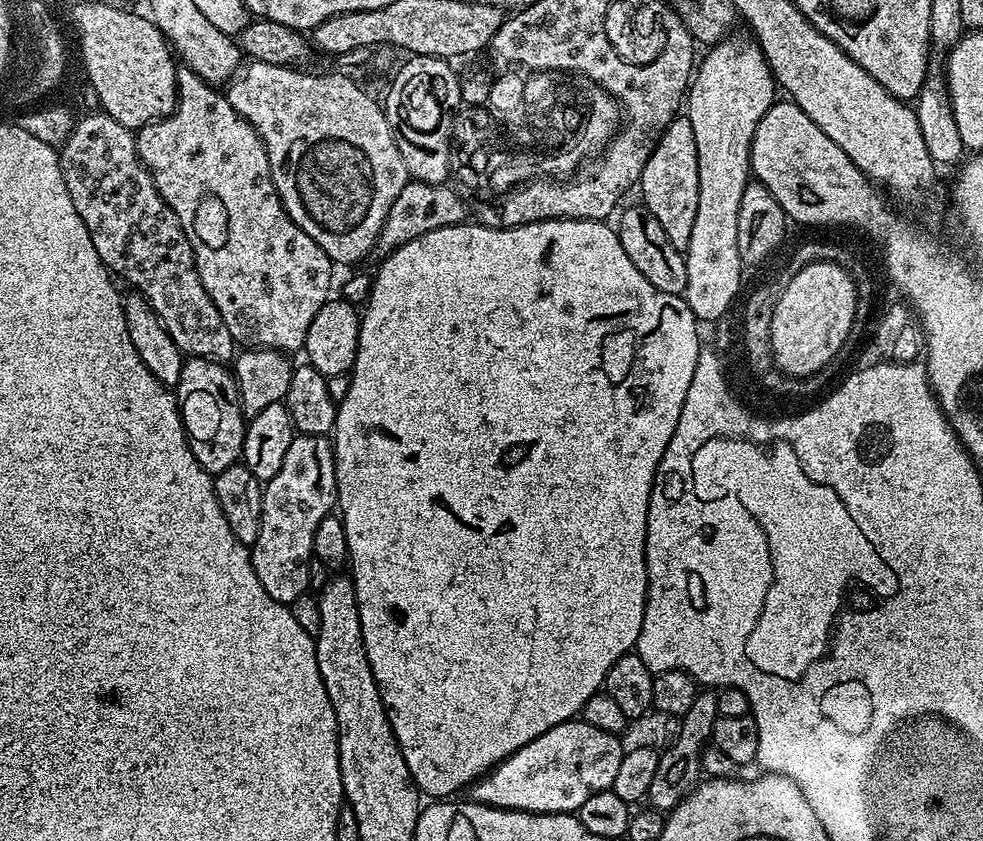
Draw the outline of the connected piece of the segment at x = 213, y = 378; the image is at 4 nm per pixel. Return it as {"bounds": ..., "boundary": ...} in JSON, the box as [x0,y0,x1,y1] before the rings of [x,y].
{"bounds":[174,356,246,474],"boundary":[[[200,356],[185,359],[182,374],[178,378],[174,391],[176,403],[180,405],[184,433],[188,435],[188,445],[194,458],[198,458],[198,466],[202,466],[202,470],[213,474],[234,466],[244,454],[246,417],[244,409],[240,406],[240,395],[233,369],[219,360],[203,360]]]}

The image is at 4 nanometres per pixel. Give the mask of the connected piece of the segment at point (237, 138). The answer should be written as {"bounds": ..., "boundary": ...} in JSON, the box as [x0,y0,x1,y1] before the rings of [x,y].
{"bounds":[135,66,334,354],"boundary":[[[187,66],[177,67],[176,83],[178,85],[176,109],[163,120],[146,124],[135,133],[136,152],[140,156],[140,161],[147,166],[148,172],[154,178],[154,186],[158,190],[158,194],[162,194],[162,198],[170,206],[170,210],[174,210],[174,214],[194,250],[198,278],[202,278],[202,286],[206,286],[206,294],[210,294],[214,306],[218,306],[218,314],[222,314],[222,322],[226,322],[232,339],[236,341],[237,345],[244,348],[275,348],[277,352],[285,354],[299,353],[306,342],[306,330],[310,330],[310,322],[314,322],[314,314],[318,314],[318,310],[322,310],[322,306],[330,298],[331,292],[328,291],[332,288],[334,263],[322,250],[322,246],[314,242],[314,239],[310,238],[306,231],[300,229],[288,216],[278,190],[275,188],[274,178],[271,177],[270,158],[259,133],[235,112],[225,93],[219,87],[207,84],[193,68]]]}

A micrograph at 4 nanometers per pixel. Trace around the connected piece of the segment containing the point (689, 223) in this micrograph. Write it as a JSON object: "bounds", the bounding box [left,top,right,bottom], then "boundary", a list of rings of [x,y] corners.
{"bounds":[638,114,698,250],"boundary":[[[677,114],[660,133],[640,175],[638,192],[644,195],[643,207],[658,218],[662,231],[666,233],[666,238],[670,238],[672,245],[681,250],[687,249],[690,234],[694,231],[694,217],[698,215],[698,146],[694,142],[694,126],[690,126],[687,115]]]}

